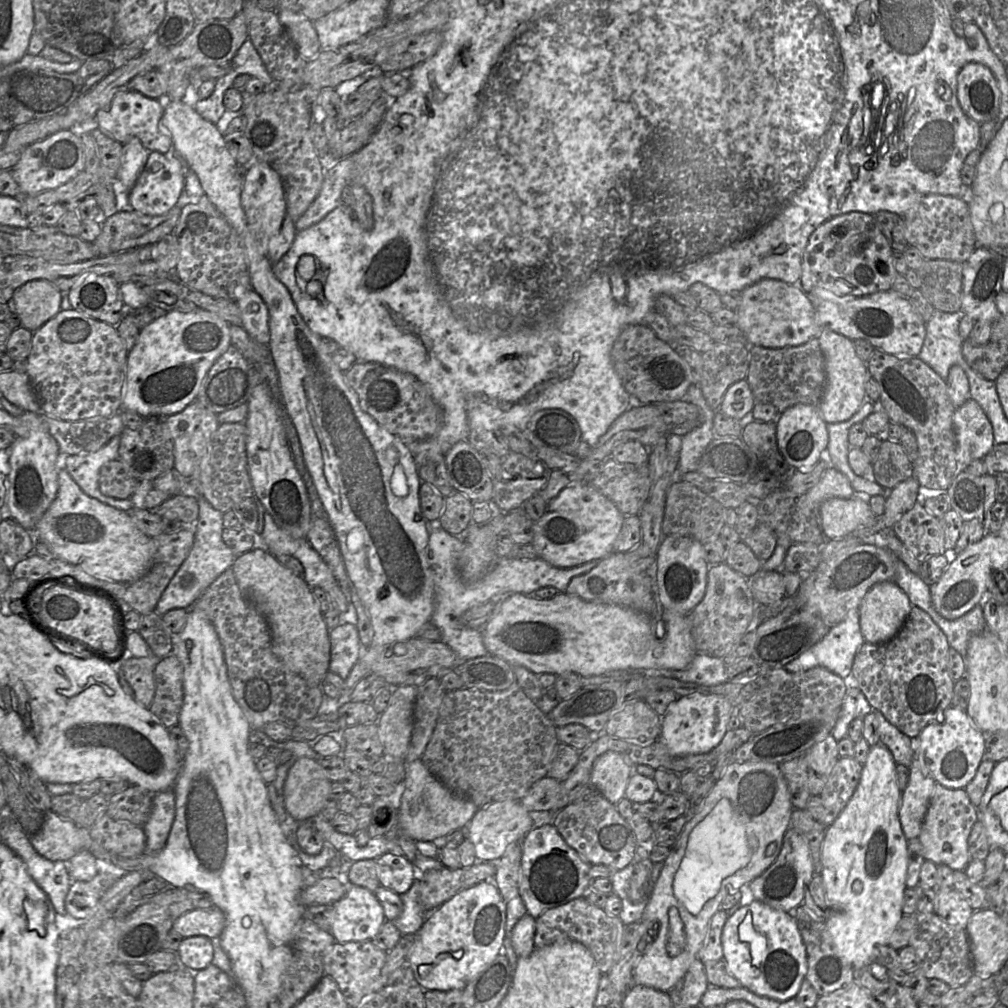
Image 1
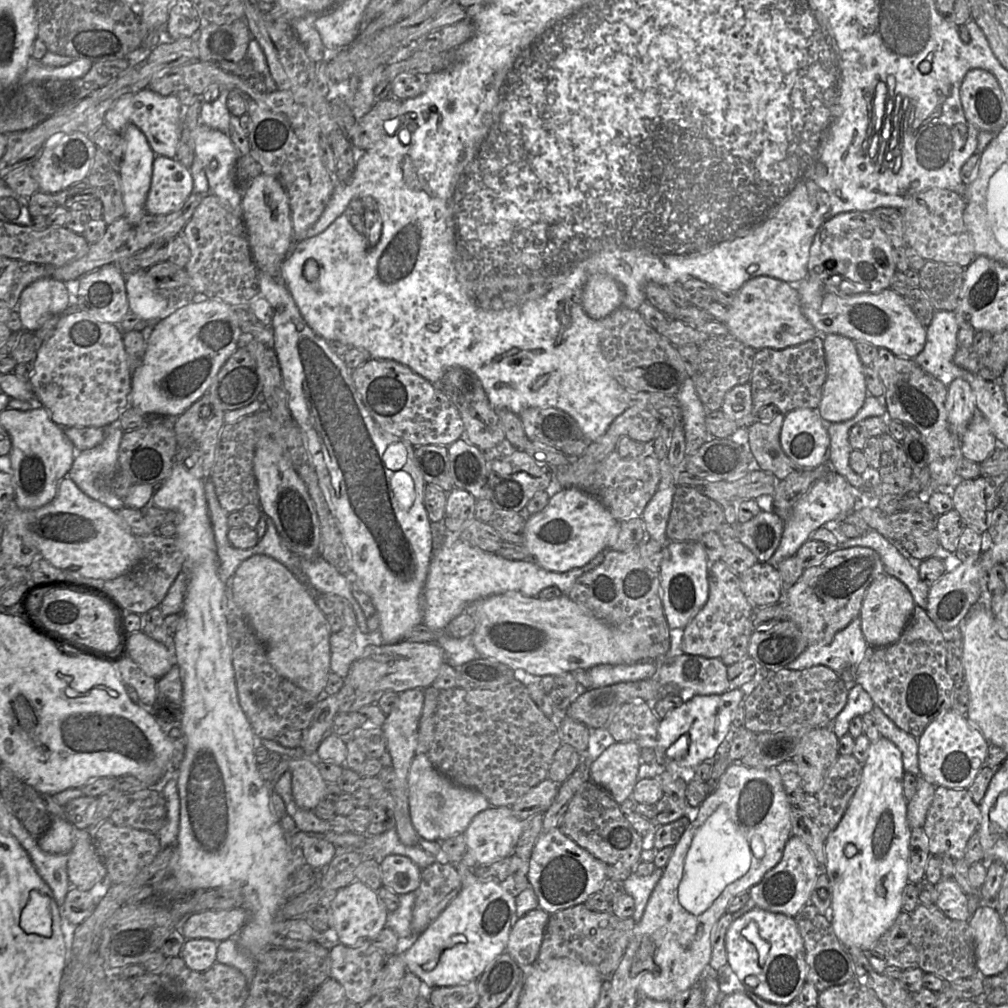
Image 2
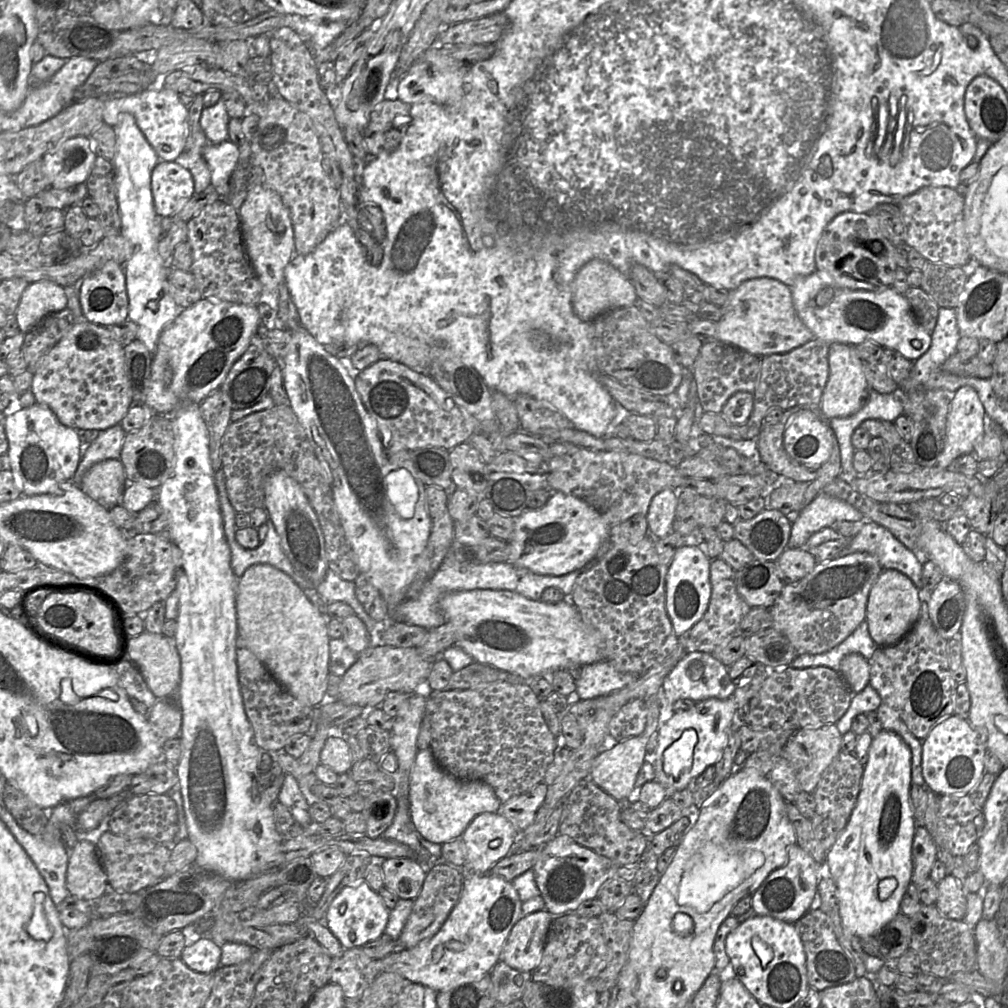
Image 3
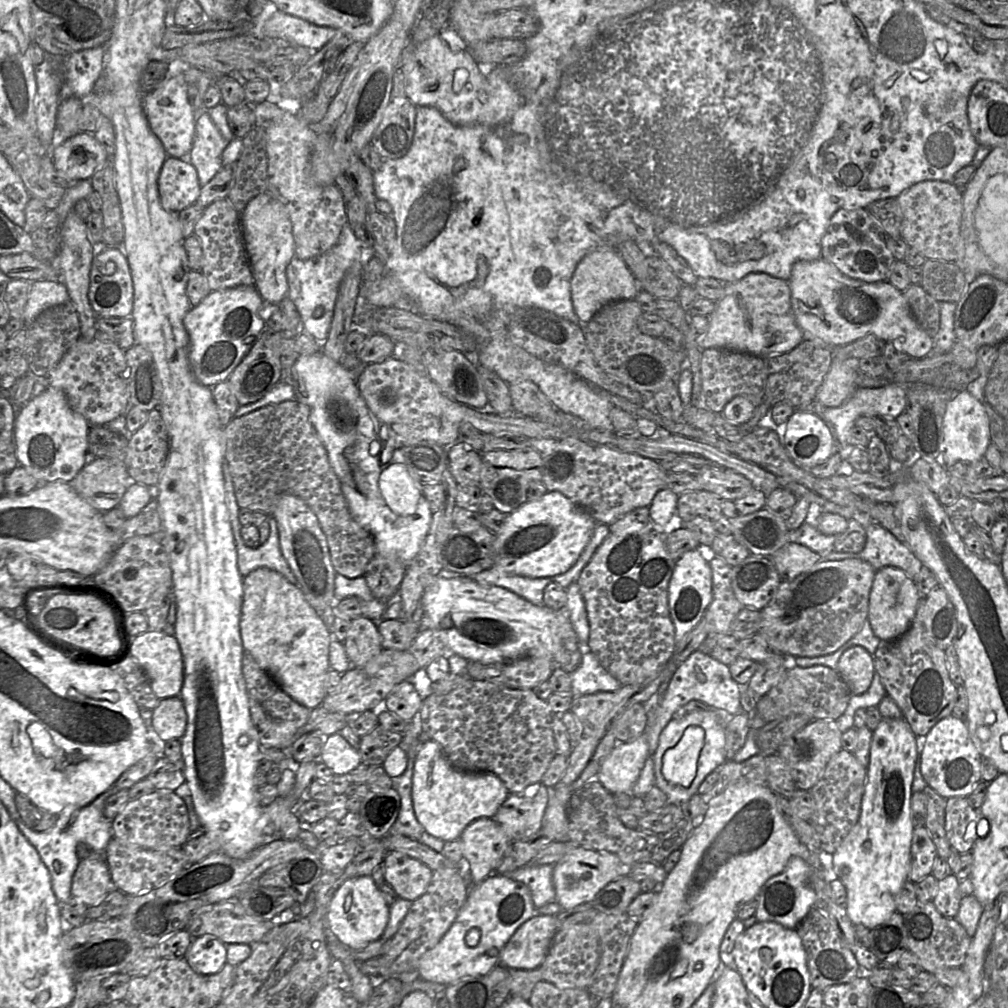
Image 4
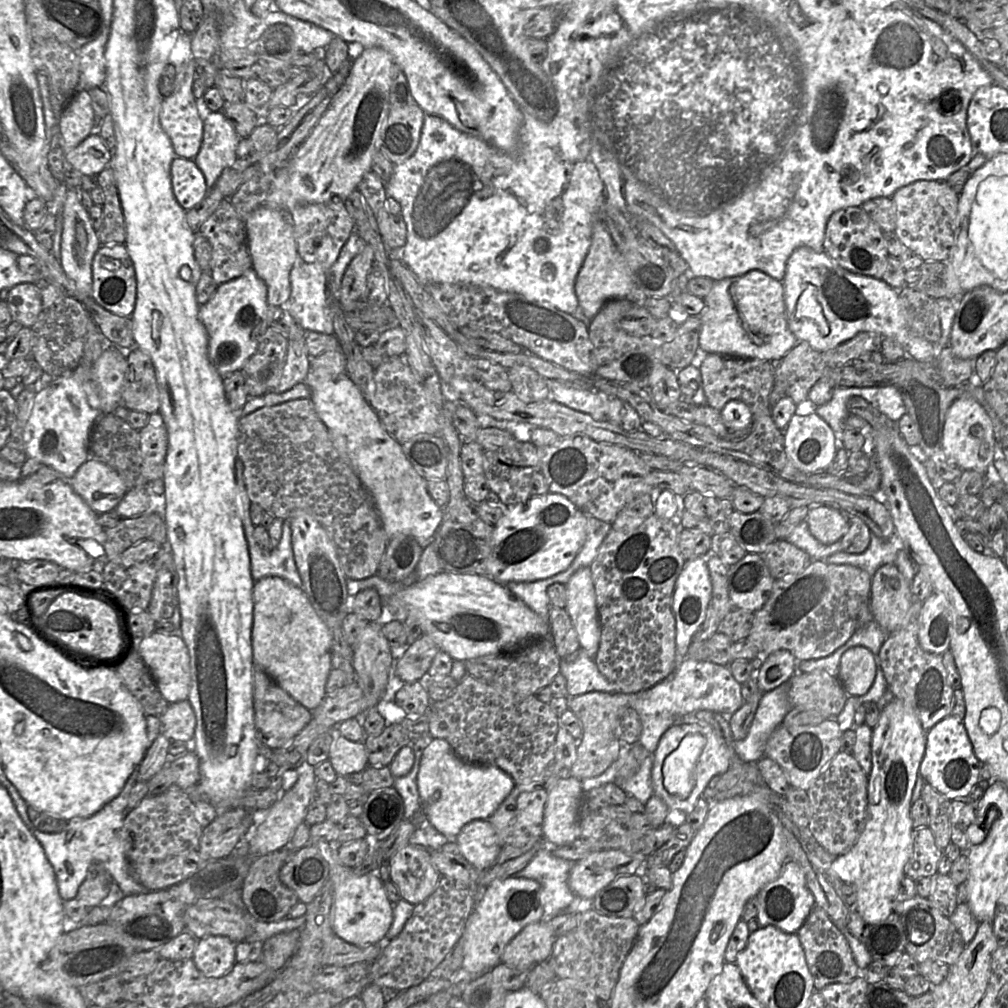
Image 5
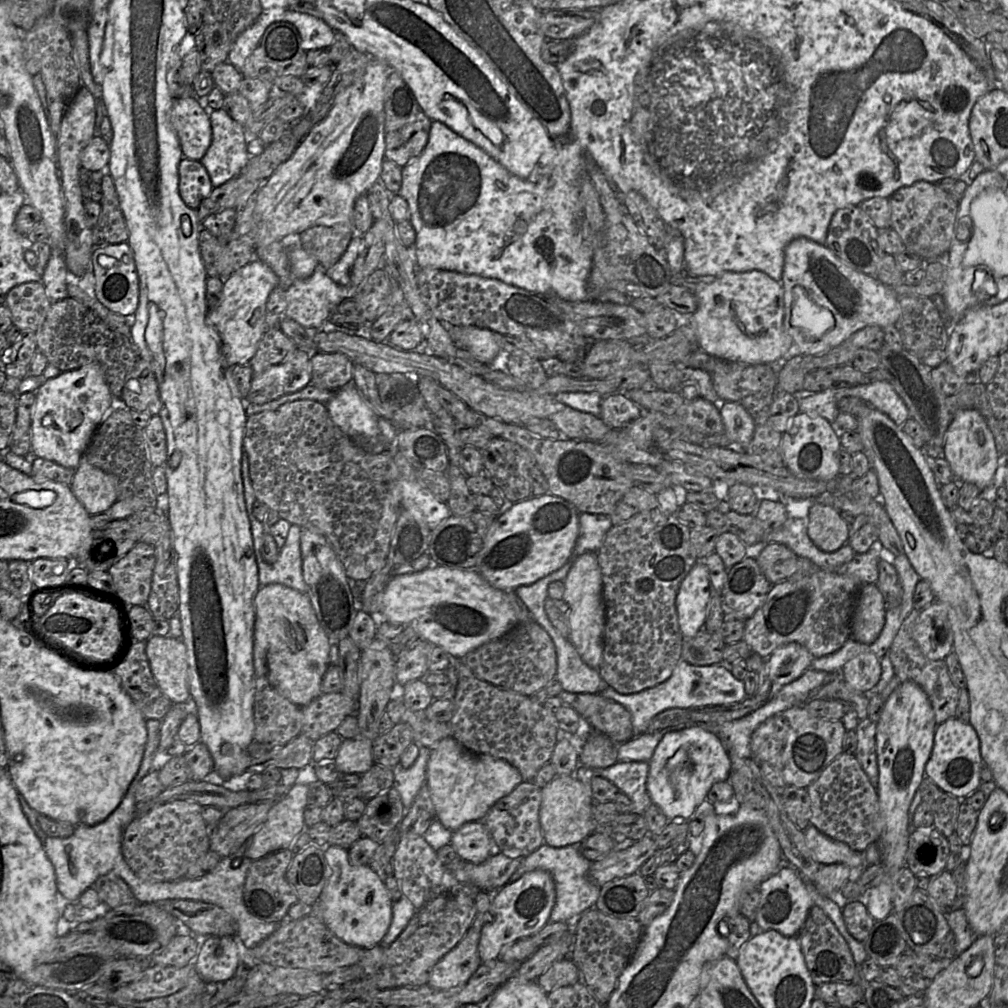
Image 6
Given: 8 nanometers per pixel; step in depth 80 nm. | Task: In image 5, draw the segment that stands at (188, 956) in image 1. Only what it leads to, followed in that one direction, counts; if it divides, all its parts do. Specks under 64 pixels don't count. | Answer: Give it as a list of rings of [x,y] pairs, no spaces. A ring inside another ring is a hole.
[[[208,936],[196,944],[193,962],[205,977],[219,978],[236,964],[236,943],[225,936]]]

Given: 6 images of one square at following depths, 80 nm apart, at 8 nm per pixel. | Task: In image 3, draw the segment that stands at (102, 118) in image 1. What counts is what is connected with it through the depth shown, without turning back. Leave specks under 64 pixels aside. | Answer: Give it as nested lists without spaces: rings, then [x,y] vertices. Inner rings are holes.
[[[154,85],[140,93],[106,97],[103,111],[104,123],[116,127],[120,114],[124,113],[134,116],[138,127],[160,160],[175,161],[183,154],[188,135],[189,111],[182,103],[179,93]]]

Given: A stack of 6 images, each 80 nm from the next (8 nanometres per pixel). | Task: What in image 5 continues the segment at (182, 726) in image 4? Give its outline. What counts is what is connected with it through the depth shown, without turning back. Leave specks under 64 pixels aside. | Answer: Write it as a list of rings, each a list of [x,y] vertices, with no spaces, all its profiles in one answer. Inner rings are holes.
[[[187,700],[170,703],[160,716],[161,733],[171,741],[190,744],[194,738],[196,716]]]

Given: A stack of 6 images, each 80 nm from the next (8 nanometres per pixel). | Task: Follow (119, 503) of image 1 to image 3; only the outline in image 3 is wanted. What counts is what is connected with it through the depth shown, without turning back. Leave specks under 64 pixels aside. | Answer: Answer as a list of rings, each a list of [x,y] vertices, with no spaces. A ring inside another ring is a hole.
[[[119,423],[101,430],[91,443],[84,442],[84,451],[72,481],[80,485],[82,477],[94,464],[107,459],[120,459],[125,435]]]

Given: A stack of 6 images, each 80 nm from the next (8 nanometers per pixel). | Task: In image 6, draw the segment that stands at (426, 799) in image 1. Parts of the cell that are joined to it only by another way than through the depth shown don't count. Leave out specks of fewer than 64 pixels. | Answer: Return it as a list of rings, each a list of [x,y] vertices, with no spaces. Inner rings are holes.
[[[453,737],[440,740],[430,749],[425,784],[436,819],[451,831],[466,822],[482,821],[499,799],[511,793],[523,781],[519,770],[509,762],[488,754],[473,753]]]

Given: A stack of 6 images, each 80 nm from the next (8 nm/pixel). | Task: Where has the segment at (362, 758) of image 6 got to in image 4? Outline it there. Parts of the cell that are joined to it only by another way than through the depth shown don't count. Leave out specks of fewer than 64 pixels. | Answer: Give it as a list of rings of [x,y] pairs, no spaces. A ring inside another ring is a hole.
[[[339,733],[323,737],[320,761],[325,763],[335,775],[348,774],[362,762],[359,749],[352,747]]]

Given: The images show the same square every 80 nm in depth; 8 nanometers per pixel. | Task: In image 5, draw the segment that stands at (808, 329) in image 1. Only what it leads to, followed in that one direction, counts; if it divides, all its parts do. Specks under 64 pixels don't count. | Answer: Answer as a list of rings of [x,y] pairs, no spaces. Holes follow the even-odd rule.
[[[750,270],[739,276],[715,281],[712,289],[703,299],[705,307],[700,314],[701,331],[699,336],[701,353],[778,361],[798,342],[788,327],[783,283],[763,271]]]

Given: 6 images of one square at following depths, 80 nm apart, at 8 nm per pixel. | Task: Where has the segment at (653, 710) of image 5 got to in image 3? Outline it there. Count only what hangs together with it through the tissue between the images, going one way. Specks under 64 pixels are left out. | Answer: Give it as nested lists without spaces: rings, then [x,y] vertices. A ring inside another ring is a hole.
[[[693,651],[686,652],[665,677],[661,691],[667,702],[673,705],[679,699],[691,699],[695,702],[709,698],[726,699],[733,694],[735,688],[727,666],[710,653]]]

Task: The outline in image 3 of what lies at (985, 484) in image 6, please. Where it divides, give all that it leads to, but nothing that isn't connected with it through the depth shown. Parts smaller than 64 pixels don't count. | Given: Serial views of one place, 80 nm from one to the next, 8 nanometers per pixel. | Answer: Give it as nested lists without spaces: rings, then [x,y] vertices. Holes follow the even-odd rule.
[[[961,386],[954,392],[949,405],[944,446],[936,465],[941,468],[948,468],[957,457],[972,453],[976,442],[982,437],[984,429],[985,409],[983,404],[972,387]]]

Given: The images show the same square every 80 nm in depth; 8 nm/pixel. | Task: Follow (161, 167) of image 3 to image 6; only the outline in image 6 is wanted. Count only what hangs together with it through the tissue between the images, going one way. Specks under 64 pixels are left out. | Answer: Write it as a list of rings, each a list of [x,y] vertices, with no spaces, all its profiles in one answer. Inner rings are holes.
[[[183,157],[178,166],[179,193],[191,209],[198,209],[212,192],[213,186],[206,168],[200,161]]]

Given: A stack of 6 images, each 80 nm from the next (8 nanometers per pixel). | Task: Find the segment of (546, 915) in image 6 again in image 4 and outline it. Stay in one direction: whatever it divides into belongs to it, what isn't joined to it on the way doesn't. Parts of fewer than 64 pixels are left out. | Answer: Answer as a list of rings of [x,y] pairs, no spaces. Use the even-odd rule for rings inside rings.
[[[493,872],[479,884],[470,887],[466,902],[449,930],[436,946],[426,951],[418,959],[419,978],[449,986],[463,978],[475,978],[487,974],[499,964],[500,951],[514,932],[534,916],[534,908],[530,890],[525,884],[511,879],[508,875],[499,875]],[[471,929],[476,929],[480,934],[478,944],[473,947],[465,942],[466,934]]]

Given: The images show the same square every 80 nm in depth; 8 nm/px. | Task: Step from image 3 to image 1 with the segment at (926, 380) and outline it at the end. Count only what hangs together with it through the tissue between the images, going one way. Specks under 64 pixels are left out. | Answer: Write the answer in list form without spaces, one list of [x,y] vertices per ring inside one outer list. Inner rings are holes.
[[[935,309],[926,323],[924,343],[917,356],[945,381],[952,366],[967,367],[962,355],[964,340],[959,334],[961,317],[961,312],[947,313]]]

